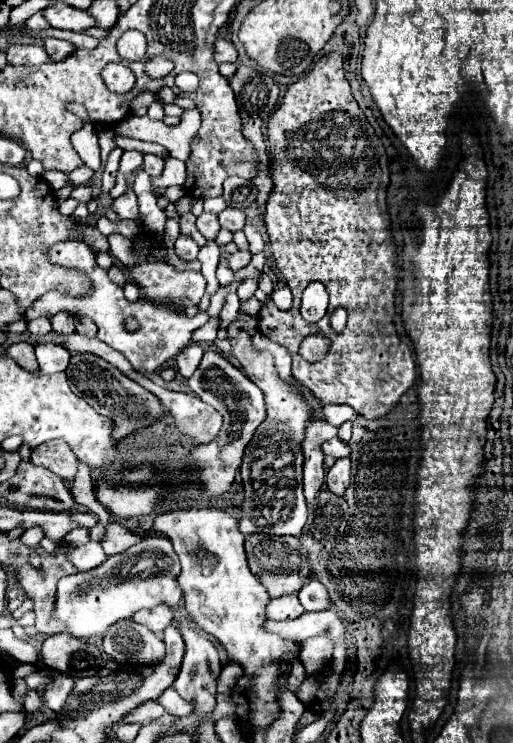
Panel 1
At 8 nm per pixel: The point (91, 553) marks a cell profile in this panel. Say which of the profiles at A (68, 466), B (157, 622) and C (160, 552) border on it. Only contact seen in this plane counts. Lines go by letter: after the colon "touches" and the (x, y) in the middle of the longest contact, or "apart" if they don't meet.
A: apart
B: apart
C: touches (95, 567)

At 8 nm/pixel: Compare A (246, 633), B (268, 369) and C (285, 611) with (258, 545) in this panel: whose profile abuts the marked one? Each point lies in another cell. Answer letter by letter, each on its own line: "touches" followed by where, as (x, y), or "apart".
A: touches (252, 572)
B: touches (273, 534)
C: touches (285, 595)

